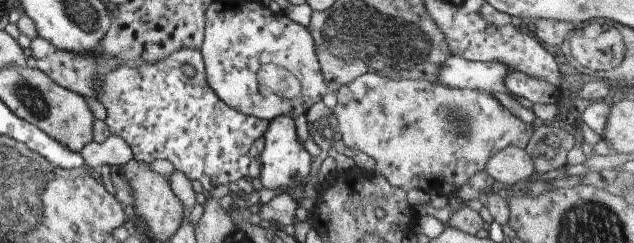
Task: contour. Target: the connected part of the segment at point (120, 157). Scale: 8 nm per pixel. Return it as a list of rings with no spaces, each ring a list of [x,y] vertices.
[[[111,133],[102,142],[87,143],[78,154],[83,159],[84,165],[96,169],[104,165],[109,167],[115,165],[120,168],[133,158],[131,149],[121,136]]]

